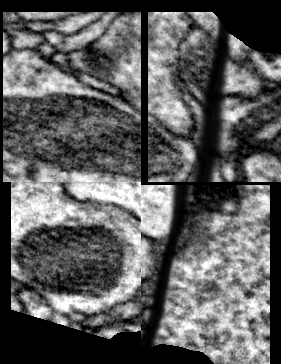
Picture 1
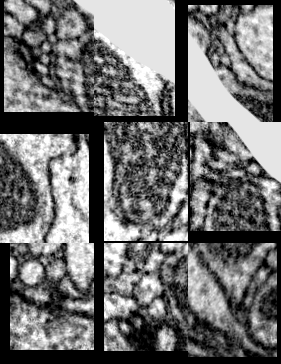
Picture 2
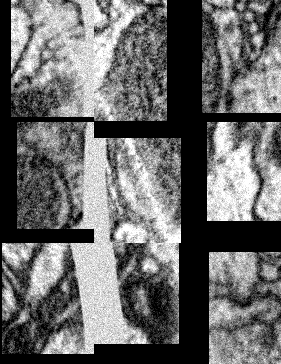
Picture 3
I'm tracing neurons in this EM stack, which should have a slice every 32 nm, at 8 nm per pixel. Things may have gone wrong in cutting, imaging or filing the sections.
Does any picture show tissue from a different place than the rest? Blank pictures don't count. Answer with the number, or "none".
none

